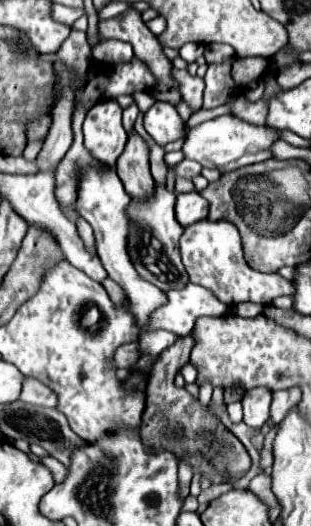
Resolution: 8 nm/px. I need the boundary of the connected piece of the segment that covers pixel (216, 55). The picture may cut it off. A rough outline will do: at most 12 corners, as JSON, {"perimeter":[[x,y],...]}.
{"perimeter":[[206,45],[206,63],[224,63],[234,57],[228,45]]}

